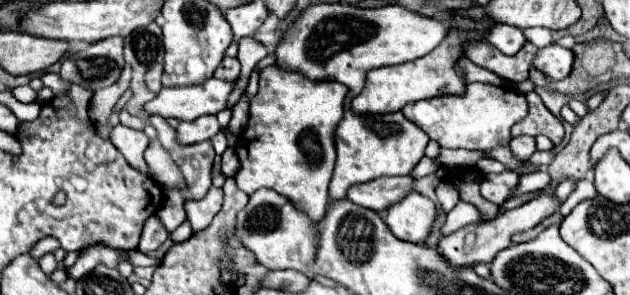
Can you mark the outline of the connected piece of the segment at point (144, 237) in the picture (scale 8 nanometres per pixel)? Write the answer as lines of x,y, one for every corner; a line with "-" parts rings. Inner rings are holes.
153,215
151,219
145,221
145,227
143,227
143,233
141,233
139,251
141,251
141,253
155,251
155,249
159,249
159,247
165,243
167,237
169,237
167,229
163,229
163,223
159,221
159,217

